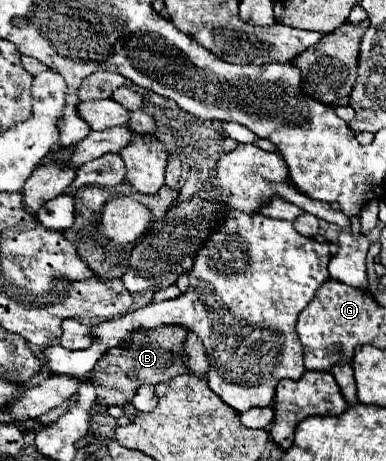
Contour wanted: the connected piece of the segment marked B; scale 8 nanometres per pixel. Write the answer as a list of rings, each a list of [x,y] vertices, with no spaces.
[[[159,326],[159,328],[139,328],[133,330],[125,342],[125,346],[113,348],[113,354],[103,354],[95,364],[91,376],[93,386],[97,388],[97,410],[107,412],[111,406],[127,406],[135,396],[135,390],[141,384],[159,384],[169,380],[171,376],[187,374],[183,368],[183,340],[185,328],[181,326]]]

